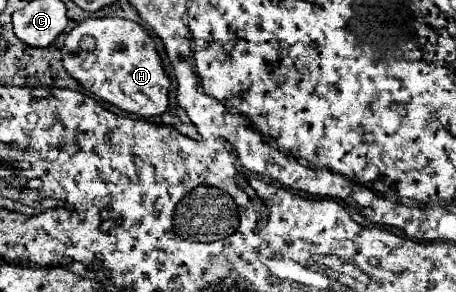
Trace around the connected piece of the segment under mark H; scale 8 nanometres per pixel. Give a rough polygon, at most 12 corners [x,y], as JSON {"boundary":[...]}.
{"boundary":[[134,21],[78,23],[64,69],[128,113],[162,115],[170,79]]}

